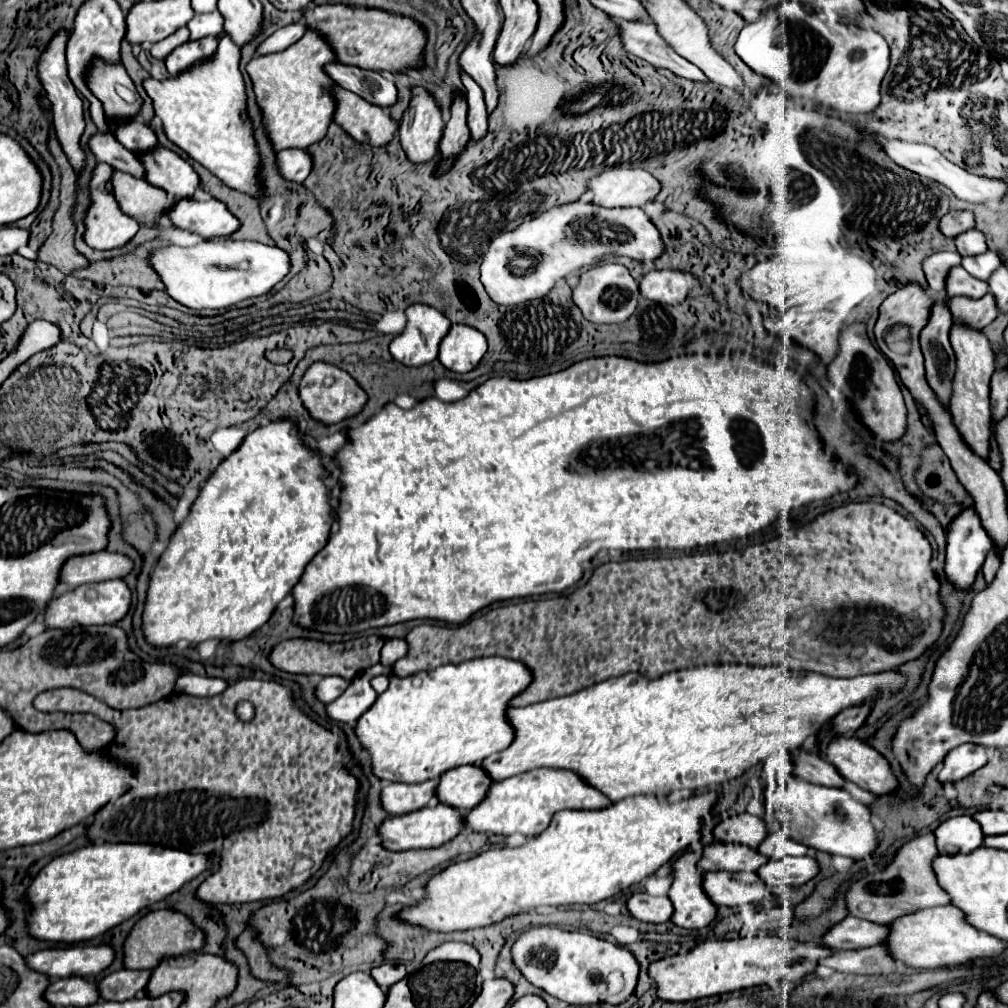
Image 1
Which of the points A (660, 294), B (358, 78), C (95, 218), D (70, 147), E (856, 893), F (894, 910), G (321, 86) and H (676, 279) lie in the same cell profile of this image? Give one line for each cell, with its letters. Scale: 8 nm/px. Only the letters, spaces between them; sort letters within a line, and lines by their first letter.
A H
B
C
D
E F
G

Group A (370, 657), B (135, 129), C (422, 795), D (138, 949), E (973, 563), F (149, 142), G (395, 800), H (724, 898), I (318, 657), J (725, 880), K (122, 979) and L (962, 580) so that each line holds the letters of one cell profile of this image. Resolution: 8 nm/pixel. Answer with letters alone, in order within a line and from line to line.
A I
B F
C G
D
E L
H J
K

